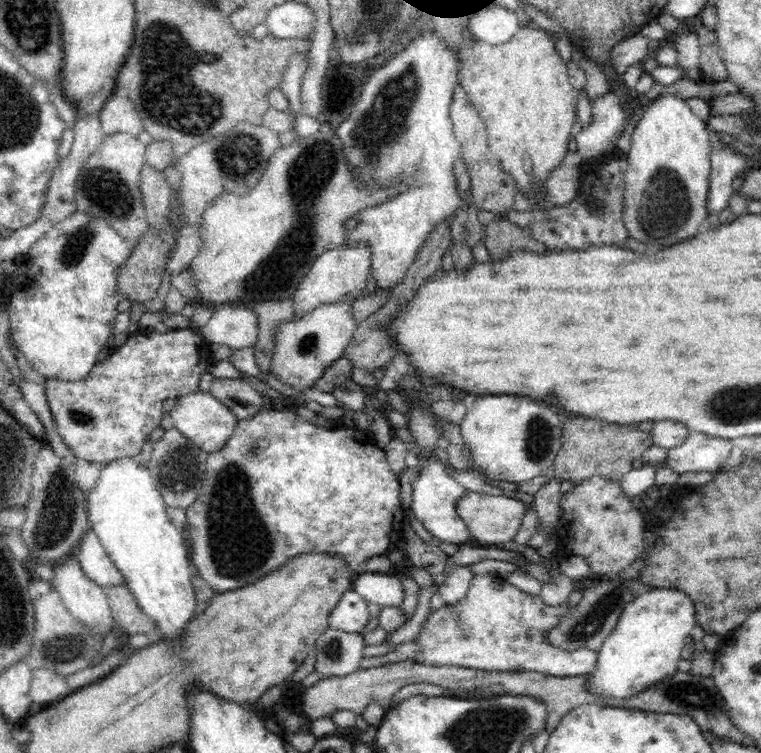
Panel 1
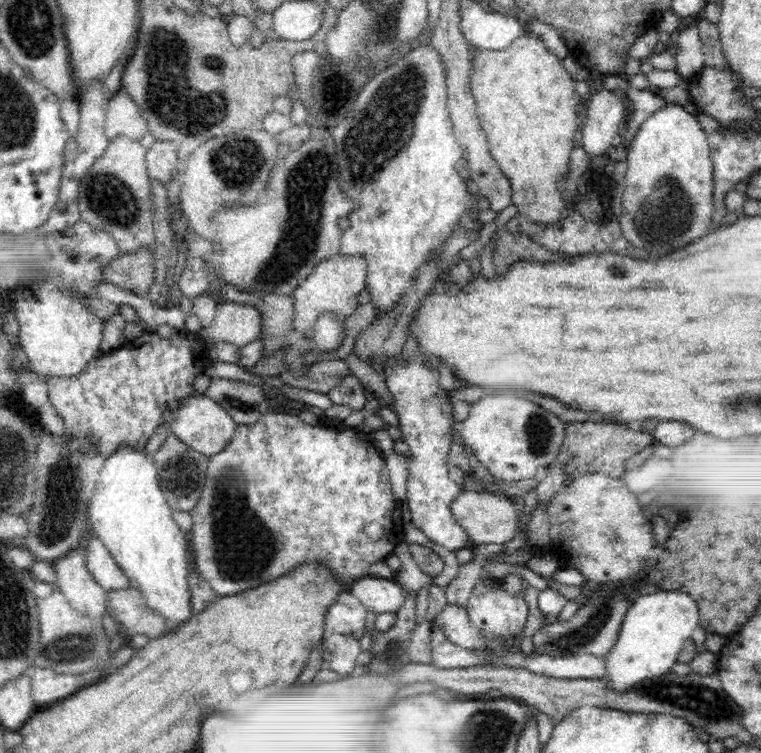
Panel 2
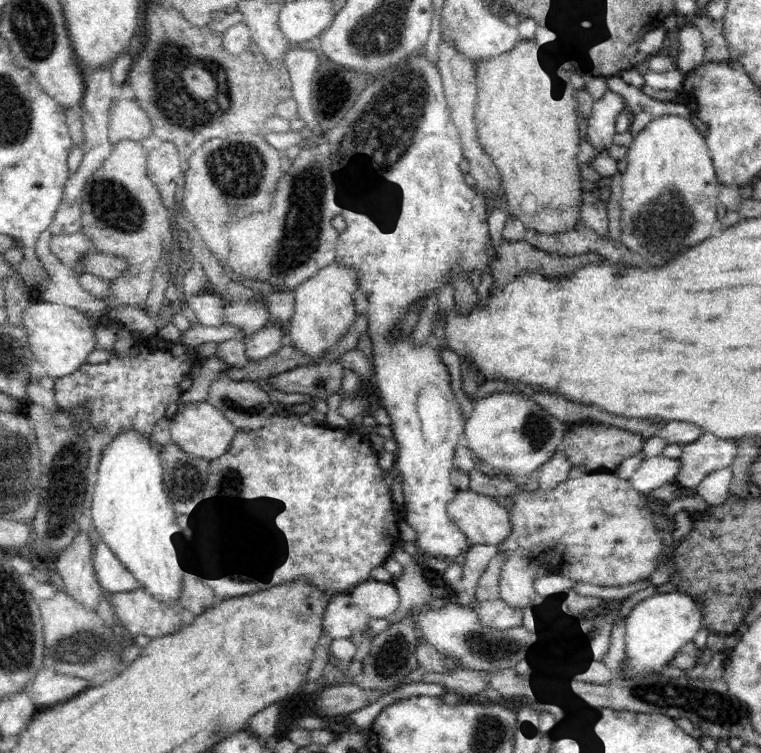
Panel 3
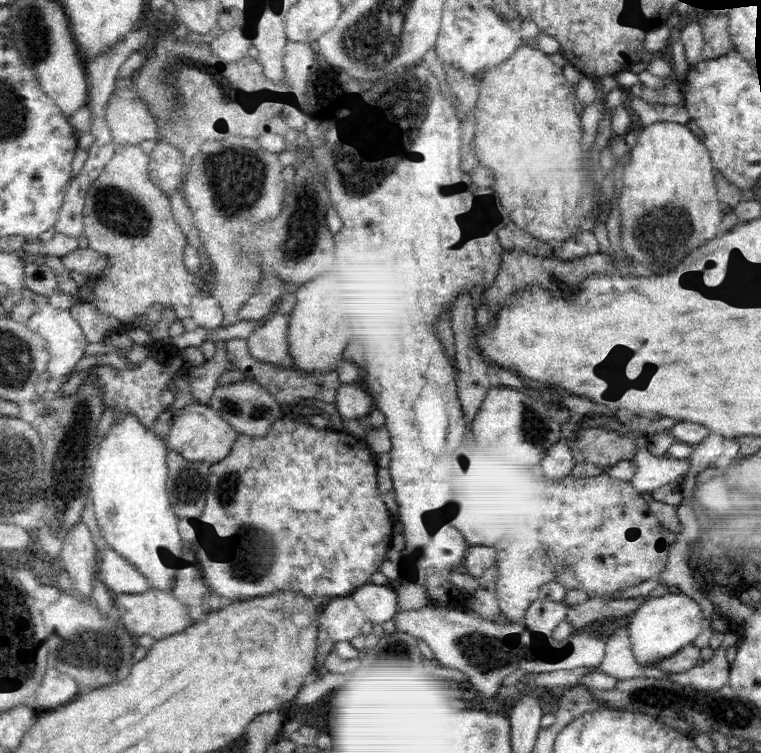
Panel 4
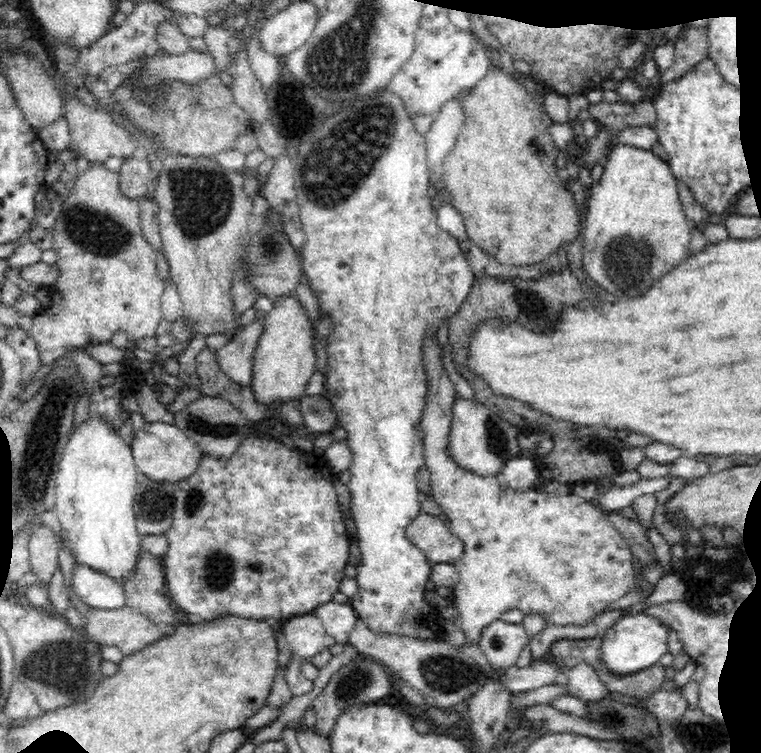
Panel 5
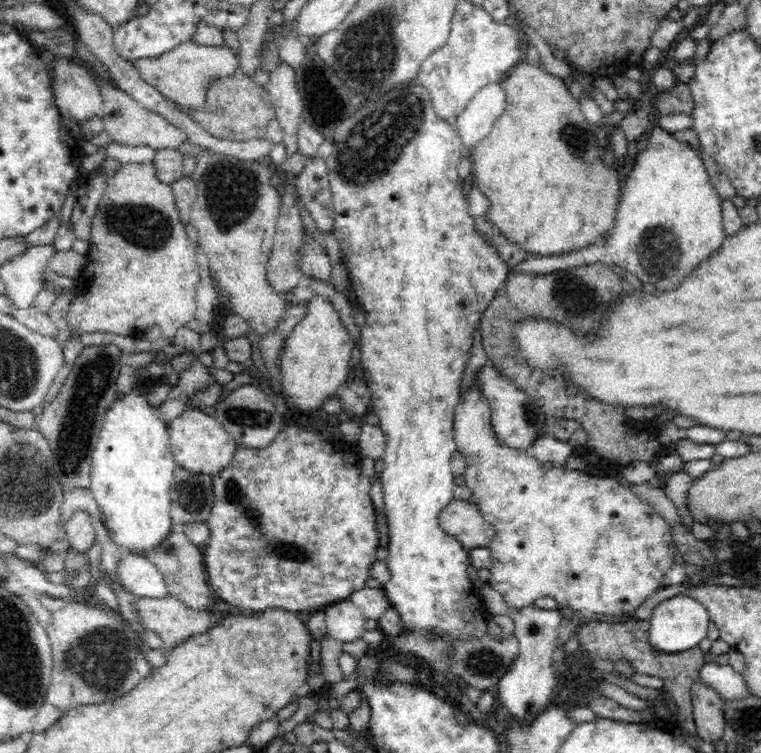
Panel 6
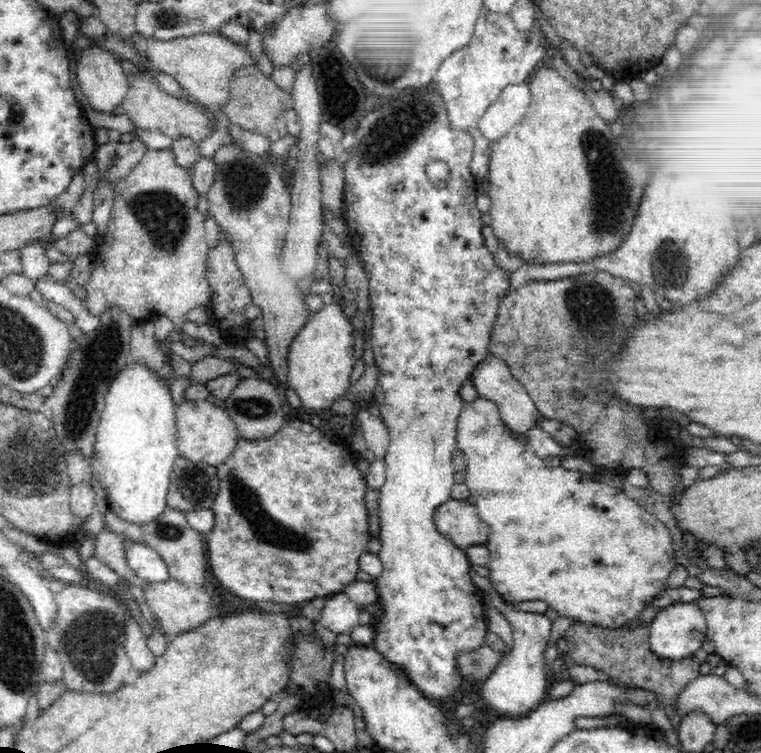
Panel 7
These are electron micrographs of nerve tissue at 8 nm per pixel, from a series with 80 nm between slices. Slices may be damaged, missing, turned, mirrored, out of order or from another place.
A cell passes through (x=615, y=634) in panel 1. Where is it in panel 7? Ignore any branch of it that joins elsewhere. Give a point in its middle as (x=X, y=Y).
(x=677, y=632)

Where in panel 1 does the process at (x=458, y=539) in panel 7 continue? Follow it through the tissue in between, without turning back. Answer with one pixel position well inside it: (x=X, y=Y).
(x=492, y=519)

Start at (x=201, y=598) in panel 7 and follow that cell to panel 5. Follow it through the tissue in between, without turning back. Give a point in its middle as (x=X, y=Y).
(x=127, y=628)

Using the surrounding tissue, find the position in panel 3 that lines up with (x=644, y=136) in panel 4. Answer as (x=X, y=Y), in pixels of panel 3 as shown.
(x=644, y=136)

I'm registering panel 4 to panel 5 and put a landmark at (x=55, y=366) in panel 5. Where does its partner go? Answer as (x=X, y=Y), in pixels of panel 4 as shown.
(x=89, y=354)

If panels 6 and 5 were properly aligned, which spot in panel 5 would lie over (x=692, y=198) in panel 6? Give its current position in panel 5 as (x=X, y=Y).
(x=659, y=217)

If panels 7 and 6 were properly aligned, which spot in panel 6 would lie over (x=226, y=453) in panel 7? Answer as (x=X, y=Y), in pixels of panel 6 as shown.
(x=224, y=467)

